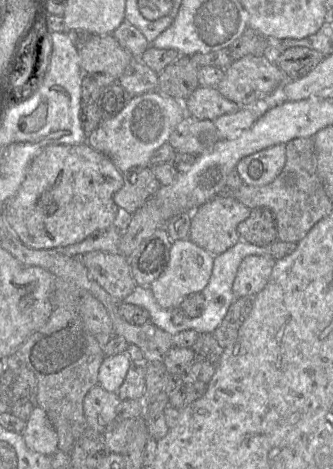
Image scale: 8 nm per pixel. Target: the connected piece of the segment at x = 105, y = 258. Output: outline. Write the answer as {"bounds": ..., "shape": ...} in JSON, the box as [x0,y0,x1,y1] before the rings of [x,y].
{"bounds":[80,251,137,302],"shape":[[[91,251],[80,259],[90,277],[119,302],[123,302],[137,286],[128,259],[120,253]]]}

